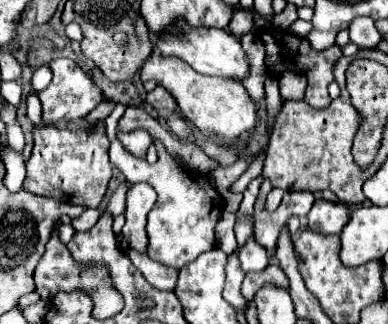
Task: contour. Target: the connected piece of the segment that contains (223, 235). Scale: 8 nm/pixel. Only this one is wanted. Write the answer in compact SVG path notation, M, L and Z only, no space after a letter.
M222 213L220 217L220 223L216 225L216 239L218 239L218 245L230 255L236 251L236 237L234 237L234 213Z

